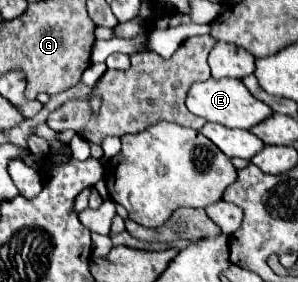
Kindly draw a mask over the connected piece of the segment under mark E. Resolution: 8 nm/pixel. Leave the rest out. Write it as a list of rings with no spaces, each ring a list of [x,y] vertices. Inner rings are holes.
[[[209,78],[207,82],[197,82],[191,86],[189,94],[187,94],[187,108],[209,120],[209,122],[217,122],[217,124],[223,124],[223,126],[229,126],[229,128],[243,128],[243,130],[251,130],[253,126],[257,126],[259,122],[263,122],[265,118],[269,118],[273,114],[273,110],[257,100],[241,80],[235,80],[235,78],[223,78],[223,80],[215,80],[215,78]]]

